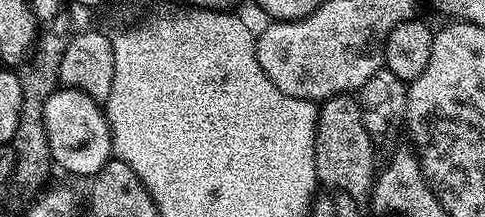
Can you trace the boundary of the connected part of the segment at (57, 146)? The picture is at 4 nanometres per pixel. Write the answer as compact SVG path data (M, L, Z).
M71 87L55 90L44 105L44 125L48 131L49 149L56 168L64 167L71 175L87 175L94 177L100 169L113 157L111 150L111 130L107 124L107 112L100 100L89 97Z

